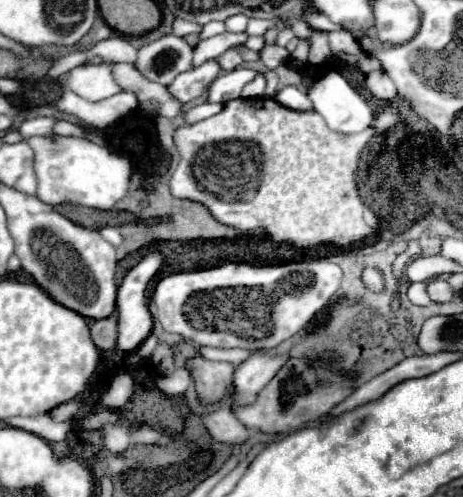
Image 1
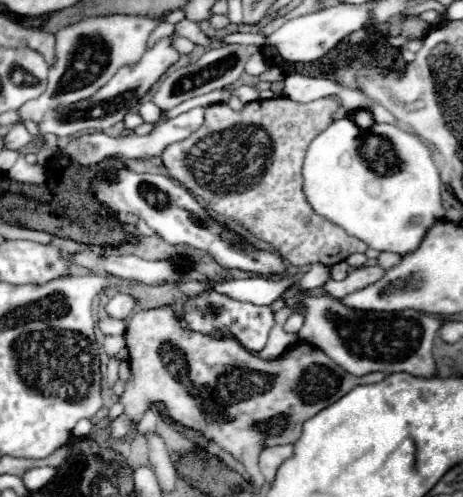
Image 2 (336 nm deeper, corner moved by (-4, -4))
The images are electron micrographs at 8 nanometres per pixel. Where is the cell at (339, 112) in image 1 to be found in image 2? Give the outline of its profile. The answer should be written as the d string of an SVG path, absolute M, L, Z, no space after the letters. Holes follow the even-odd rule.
M350 117L334 121L332 127L322 131L310 143L302 175L304 193L314 211L378 251L408 255L418 249L422 237L426 237L426 229L430 229L438 217L446 217L440 197L440 175L428 147L416 135L396 125L374 123L374 127L362 131Z

